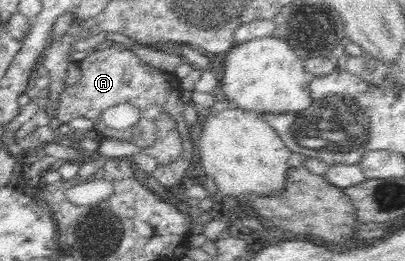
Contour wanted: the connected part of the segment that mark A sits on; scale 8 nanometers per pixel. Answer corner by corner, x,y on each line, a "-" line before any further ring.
115,44
112,48
106,48
106,50
100,50
100,52
96,50
92,54
87,54
80,61
80,76
77,83
66,87
59,94
51,112
57,113
55,124
68,124
73,118
82,116
82,118
90,118
96,125
101,121
100,116
106,108
117,104
130,103
139,110
139,119
136,124
129,126
126,130
117,131
116,135
105,136
104,138
118,138
122,141
134,143
134,145
140,147
140,150
154,144
154,140
156,140
156,118
162,112
167,112
177,119
177,130
179,130
184,148
181,157
168,164
168,180
162,180
159,183
169,188
178,187
184,181
182,178
184,178
186,170
190,168
190,162
192,162
192,169
196,168
196,148
190,145
189,128
183,118
185,104
179,97
179,92
183,86
183,81
174,72
156,70
153,66
142,62
130,50

